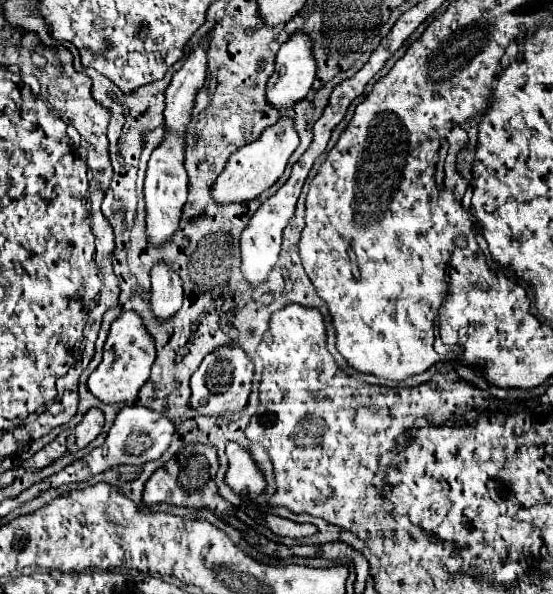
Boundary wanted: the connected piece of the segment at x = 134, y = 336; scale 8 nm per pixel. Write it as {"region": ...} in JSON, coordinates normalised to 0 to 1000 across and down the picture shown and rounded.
{"region":[[[226,524],[201,547],[186,588],[186,608],[157,641],[161,658],[186,678],[237,678],[248,668],[251,655],[269,638],[277,608],[280,608],[280,577],[277,567],[266,561],[255,530],[244,524]]]}

